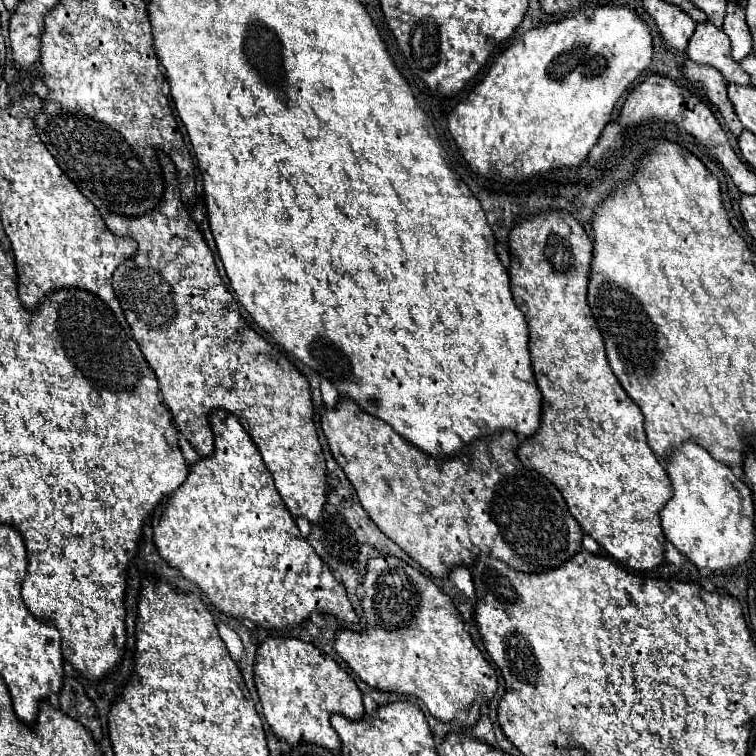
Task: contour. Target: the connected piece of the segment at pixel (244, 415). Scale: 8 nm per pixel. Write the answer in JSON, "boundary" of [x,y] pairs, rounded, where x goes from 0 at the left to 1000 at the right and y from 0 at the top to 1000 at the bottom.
{"boundary":[[[224,242],[218,247],[218,271],[213,271],[208,282],[197,282],[197,287],[181,287],[181,292],[136,287],[136,292],[152,311],[173,313],[184,324],[184,332],[152,356],[149,382],[187,467],[210,501],[216,530],[221,533],[237,570],[266,604],[279,604],[284,597],[284,581],[276,567],[276,546],[282,541],[308,546],[340,589],[382,679],[390,687],[403,684],[414,694],[422,694],[427,687],[433,620],[417,570],[409,507],[366,459],[358,459],[319,419],[316,403],[290,366],[279,329],[239,266],[237,245]]]}

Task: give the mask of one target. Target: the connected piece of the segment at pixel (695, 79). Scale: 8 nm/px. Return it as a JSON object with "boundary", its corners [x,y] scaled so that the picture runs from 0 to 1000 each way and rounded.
{"boundary":[[[906,81],[903,86],[903,99],[909,102],[909,107],[917,112],[917,118],[933,128],[938,136],[943,136],[951,149],[956,152],[964,173],[978,181],[983,173],[980,160],[975,157],[967,134],[962,131],[962,107],[954,102],[954,97],[938,86],[925,86],[917,81]]]}

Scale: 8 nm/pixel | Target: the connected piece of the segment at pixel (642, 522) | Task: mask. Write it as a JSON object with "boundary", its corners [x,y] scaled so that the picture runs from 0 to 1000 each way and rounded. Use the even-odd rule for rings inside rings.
{"boundary":[[[721,279],[681,295],[673,308],[673,332],[676,385],[700,427],[702,480],[718,520],[716,567],[684,594],[684,604],[694,618],[708,620],[742,649],[755,681],[800,731],[840,755],[869,753],[880,742],[880,708],[872,676],[890,657],[890,644],[880,618],[856,589],[848,541],[827,520],[803,480],[798,446],[776,401],[784,321],[758,284]],[[721,499],[729,507],[726,515],[721,515]]]}

